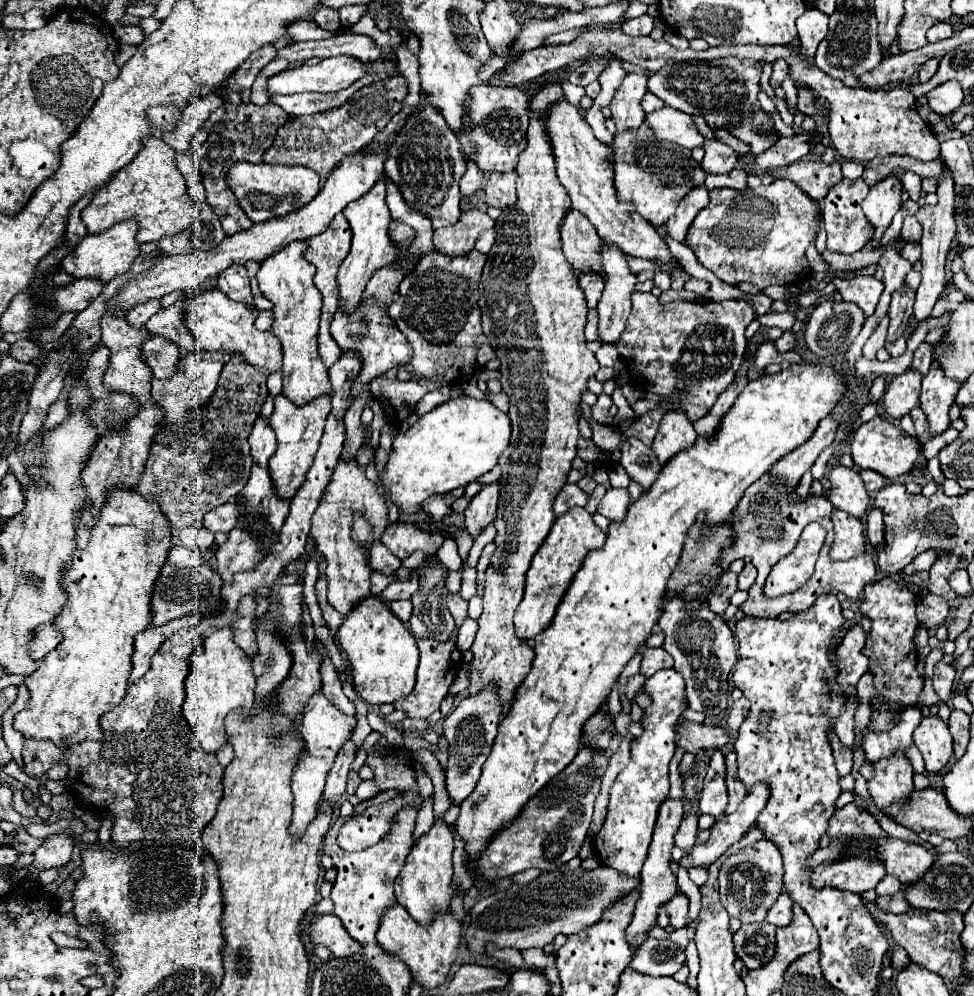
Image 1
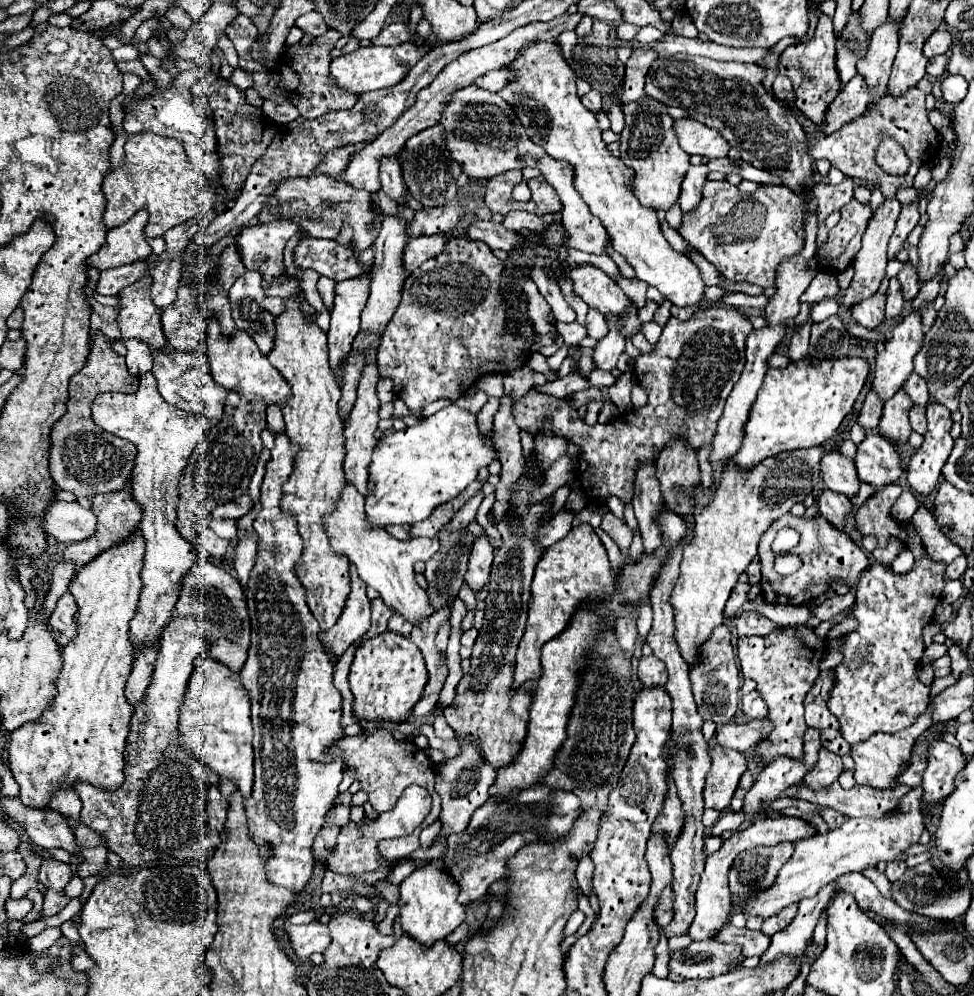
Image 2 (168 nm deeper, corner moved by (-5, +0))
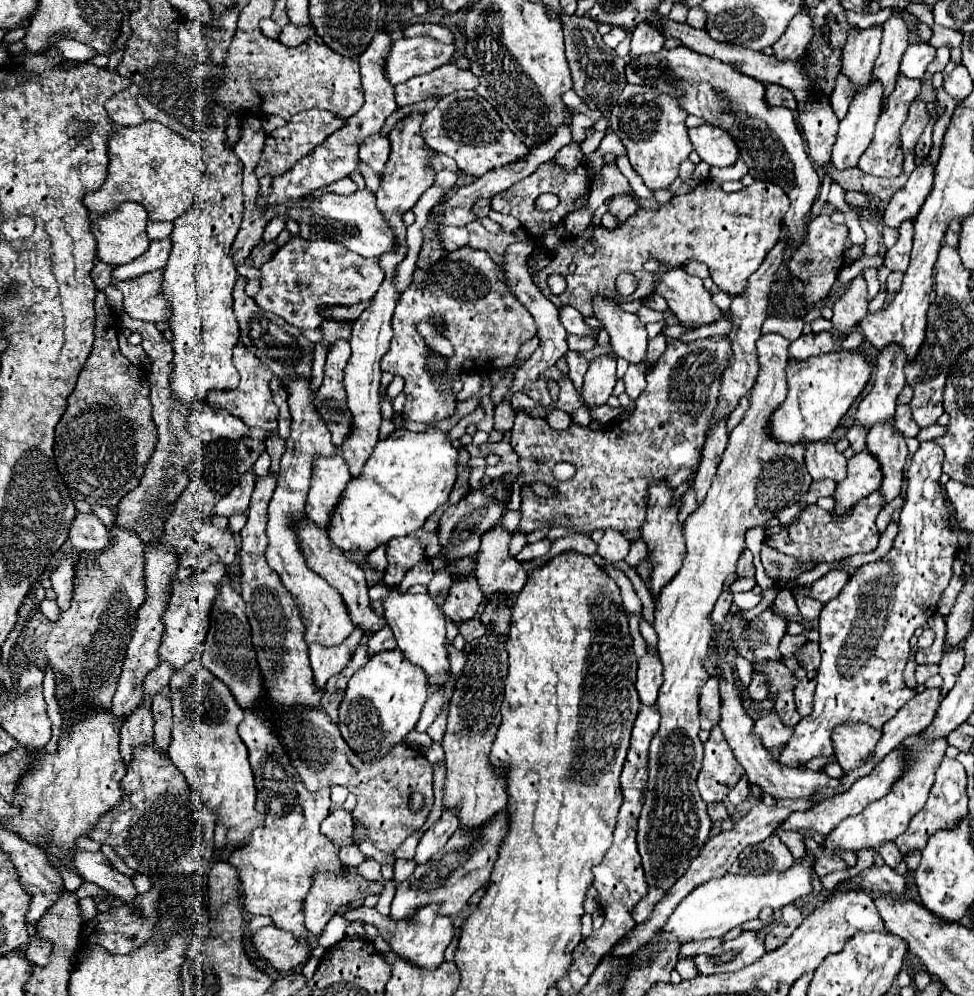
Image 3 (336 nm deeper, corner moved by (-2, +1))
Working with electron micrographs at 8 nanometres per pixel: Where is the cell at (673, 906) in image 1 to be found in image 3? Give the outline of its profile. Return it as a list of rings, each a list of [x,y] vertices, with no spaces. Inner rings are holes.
[[[648,888],[648,894],[632,908],[632,918],[634,918],[638,924],[642,924],[642,922],[650,916],[650,912],[654,910],[654,904],[656,904],[662,896],[664,896],[664,890],[660,890],[660,888]]]

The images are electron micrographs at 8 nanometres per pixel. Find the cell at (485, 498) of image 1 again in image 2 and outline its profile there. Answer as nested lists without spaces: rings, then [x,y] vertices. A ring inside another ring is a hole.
[[[477,537],[471,549],[469,557],[469,571],[465,575],[465,583],[473,589],[479,591],[489,583],[489,569],[493,563],[493,553],[495,549],[491,547],[487,537]]]

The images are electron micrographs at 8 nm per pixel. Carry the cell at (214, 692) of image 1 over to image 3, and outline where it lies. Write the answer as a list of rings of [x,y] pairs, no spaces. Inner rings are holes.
[[[198,660],[184,664],[170,680],[170,700],[174,710],[172,744],[168,758],[186,776],[192,788],[192,802],[218,814],[218,822],[226,826],[228,842],[246,840],[262,826],[256,810],[254,774],[248,762],[248,750],[238,736],[238,724],[244,720],[242,708],[236,704],[228,686],[210,674]]]

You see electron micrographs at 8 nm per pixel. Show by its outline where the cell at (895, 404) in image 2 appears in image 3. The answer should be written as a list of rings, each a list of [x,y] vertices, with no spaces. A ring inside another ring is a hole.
[[[890,420],[882,426],[870,428],[868,438],[866,438],[866,450],[872,456],[876,456],[882,468],[880,492],[882,492],[884,506],[886,506],[902,492],[904,466],[906,466],[906,456],[908,456],[906,440],[902,438],[902,434],[894,432],[892,420]]]

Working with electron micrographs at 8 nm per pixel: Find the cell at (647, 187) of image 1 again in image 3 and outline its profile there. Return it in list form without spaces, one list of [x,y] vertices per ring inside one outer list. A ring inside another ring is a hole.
[[[626,84],[618,104],[612,108],[610,128],[626,146],[632,168],[642,176],[650,190],[668,188],[678,176],[680,162],[694,150],[688,140],[688,128],[684,124],[686,116],[686,110],[672,96],[662,94],[650,86],[632,84]]]

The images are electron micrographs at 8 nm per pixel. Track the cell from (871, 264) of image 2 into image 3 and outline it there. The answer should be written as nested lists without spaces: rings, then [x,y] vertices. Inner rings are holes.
[[[856,276],[850,286],[844,290],[844,294],[834,300],[834,316],[832,316],[832,326],[838,334],[848,334],[848,330],[852,330],[858,320],[862,320],[866,316],[866,282],[862,276]]]

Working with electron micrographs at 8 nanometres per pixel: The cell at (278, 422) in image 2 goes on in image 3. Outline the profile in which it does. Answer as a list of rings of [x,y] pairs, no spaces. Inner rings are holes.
[[[274,432],[272,434],[272,440],[268,440],[266,442],[266,452],[270,454],[271,458],[271,466],[270,470],[271,472],[277,476],[280,470],[280,456],[282,456],[282,452],[284,452],[284,440]]]

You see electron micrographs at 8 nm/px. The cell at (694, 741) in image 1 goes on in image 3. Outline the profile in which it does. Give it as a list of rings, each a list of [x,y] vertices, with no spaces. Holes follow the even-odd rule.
[[[770,712],[766,716],[762,716],[760,720],[756,720],[754,726],[756,734],[762,738],[762,744],[772,750],[772,748],[780,748],[786,744],[786,740],[790,740],[794,728],[786,728],[780,720],[780,716],[776,712]]]

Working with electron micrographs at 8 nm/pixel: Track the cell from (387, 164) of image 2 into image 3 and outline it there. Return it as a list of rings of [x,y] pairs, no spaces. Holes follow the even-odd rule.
[[[376,134],[360,144],[360,160],[366,162],[372,170],[382,170],[388,162],[388,154],[390,154],[390,142],[386,136]]]

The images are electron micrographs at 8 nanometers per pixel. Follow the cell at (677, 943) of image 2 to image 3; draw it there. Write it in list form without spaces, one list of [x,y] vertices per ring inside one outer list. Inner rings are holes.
[[[684,958],[684,960],[680,960],[678,966],[676,966],[676,972],[682,976],[682,980],[692,980],[692,978],[696,978],[696,976],[700,974],[692,958]]]

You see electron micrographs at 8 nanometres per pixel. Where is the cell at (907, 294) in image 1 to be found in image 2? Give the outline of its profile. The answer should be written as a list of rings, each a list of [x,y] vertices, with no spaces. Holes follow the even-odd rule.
[[[907,263],[907,265],[899,271],[897,279],[899,279],[899,283],[901,283],[901,291],[903,291],[905,301],[911,303],[911,301],[917,297],[917,293],[919,293],[919,281],[917,281],[917,273],[915,273],[913,265]]]

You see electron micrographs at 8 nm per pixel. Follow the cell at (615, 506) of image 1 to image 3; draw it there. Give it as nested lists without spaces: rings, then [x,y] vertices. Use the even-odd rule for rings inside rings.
[[[608,528],[608,530],[596,530],[592,534],[592,540],[598,544],[598,554],[604,560],[608,560],[608,562],[620,562],[620,560],[624,560],[626,554],[628,554],[628,550],[630,550],[628,540],[620,532],[616,532],[612,528]]]

